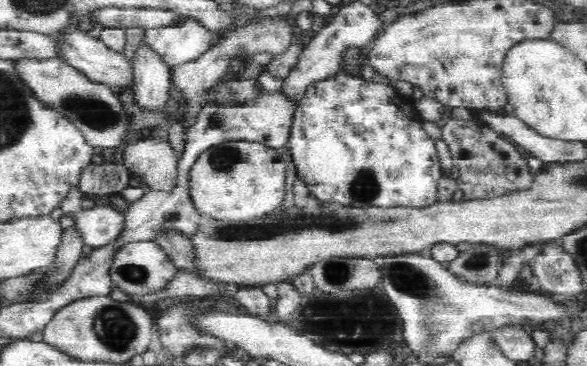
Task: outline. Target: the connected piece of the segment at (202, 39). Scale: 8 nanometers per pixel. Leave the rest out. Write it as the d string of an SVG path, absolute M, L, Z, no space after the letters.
M193 17L173 18L165 26L146 29L144 34L144 40L163 57L167 64L173 67L199 58L200 54L210 49L213 38L215 38L215 33Z

